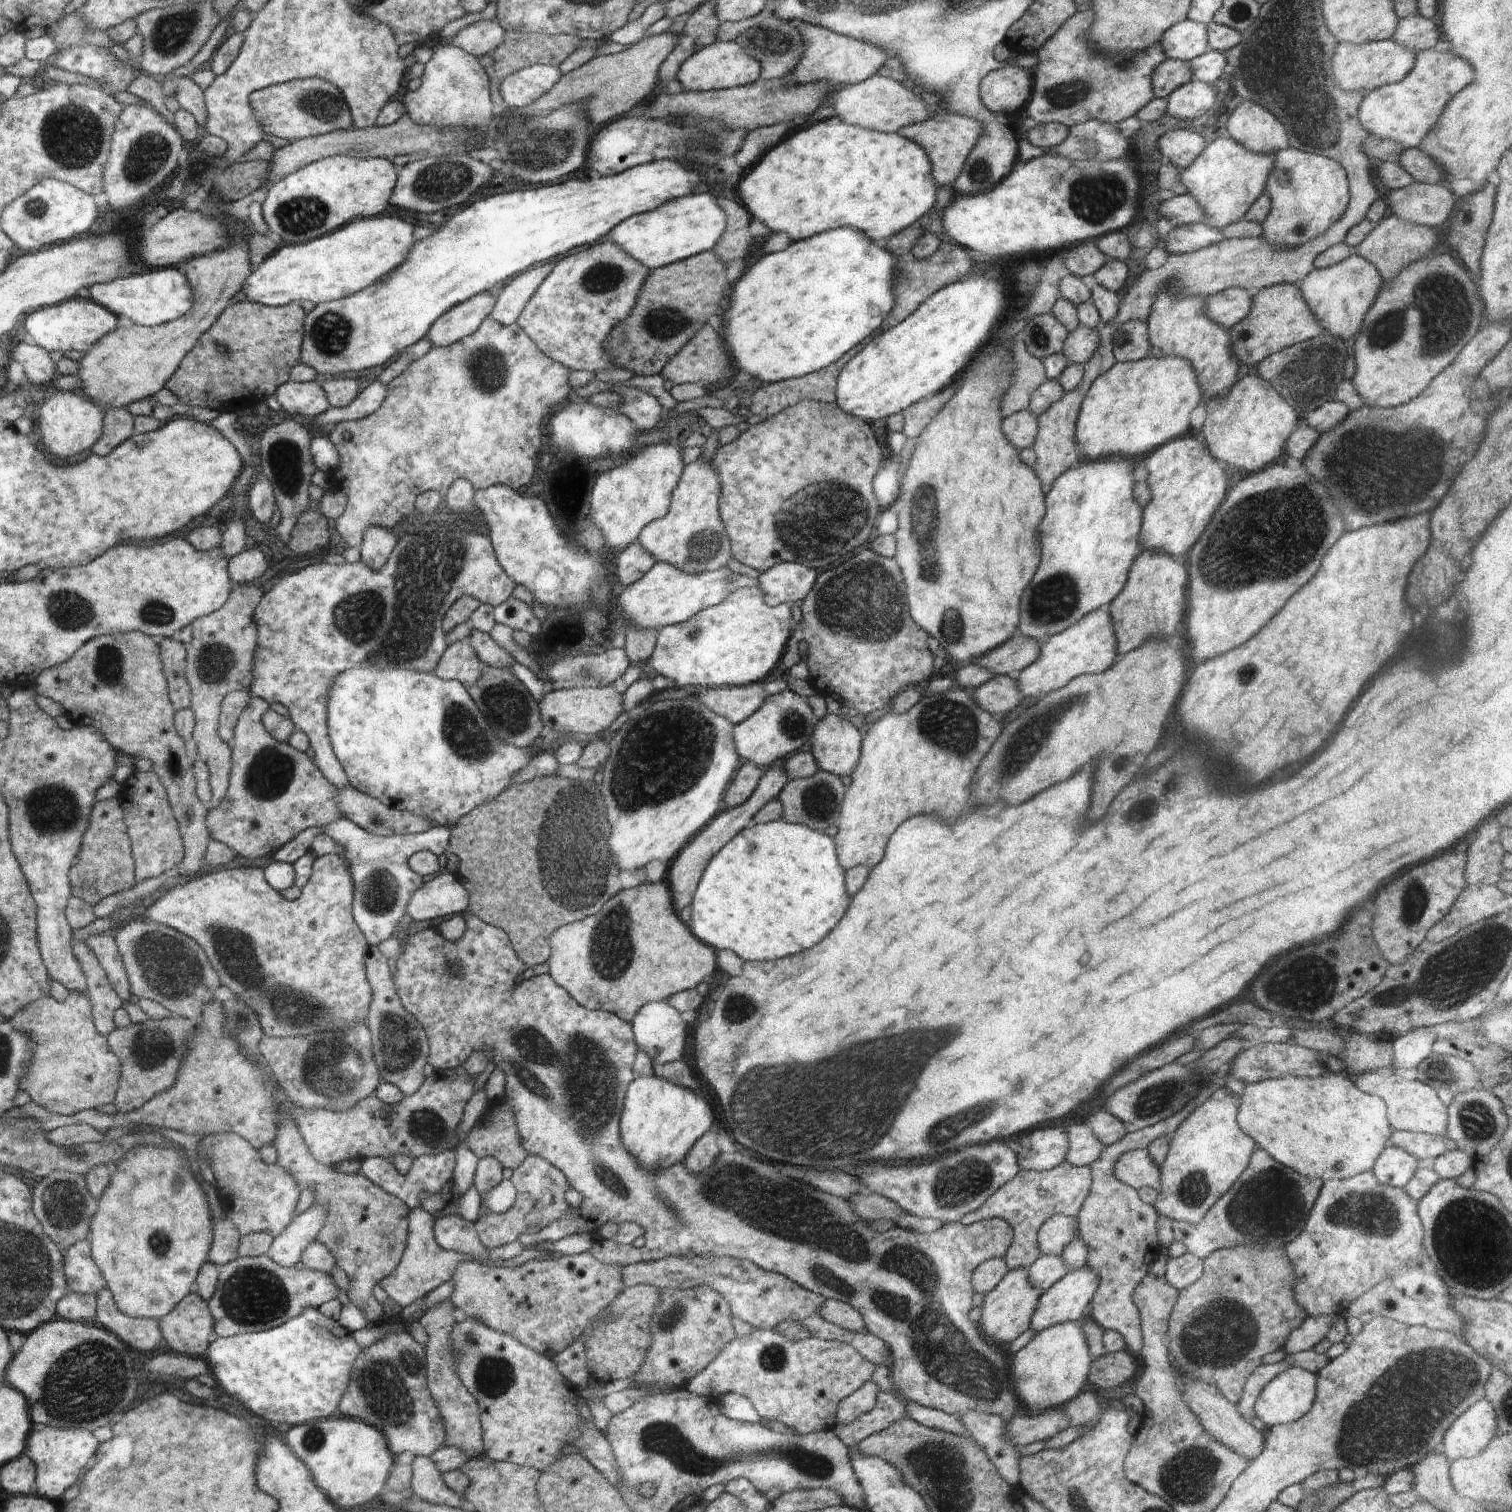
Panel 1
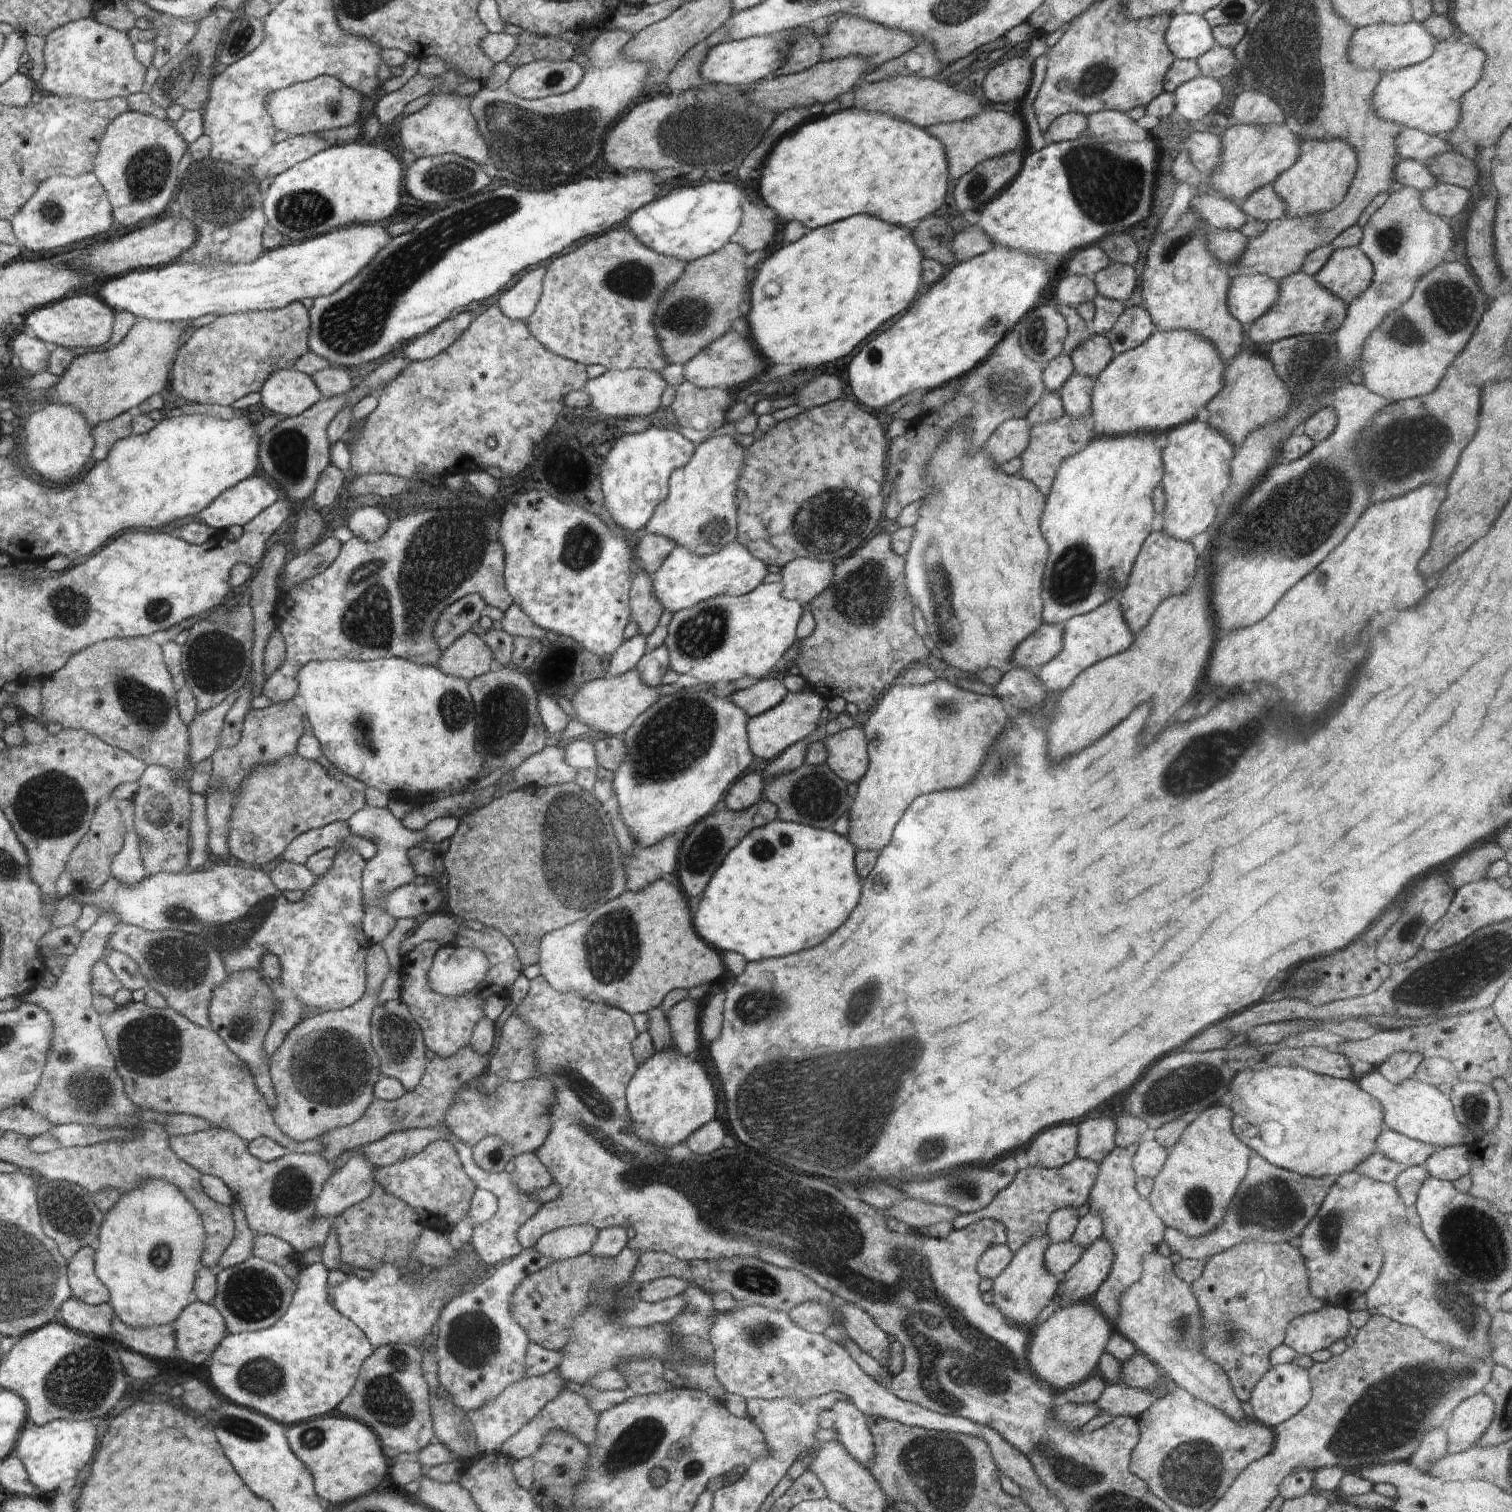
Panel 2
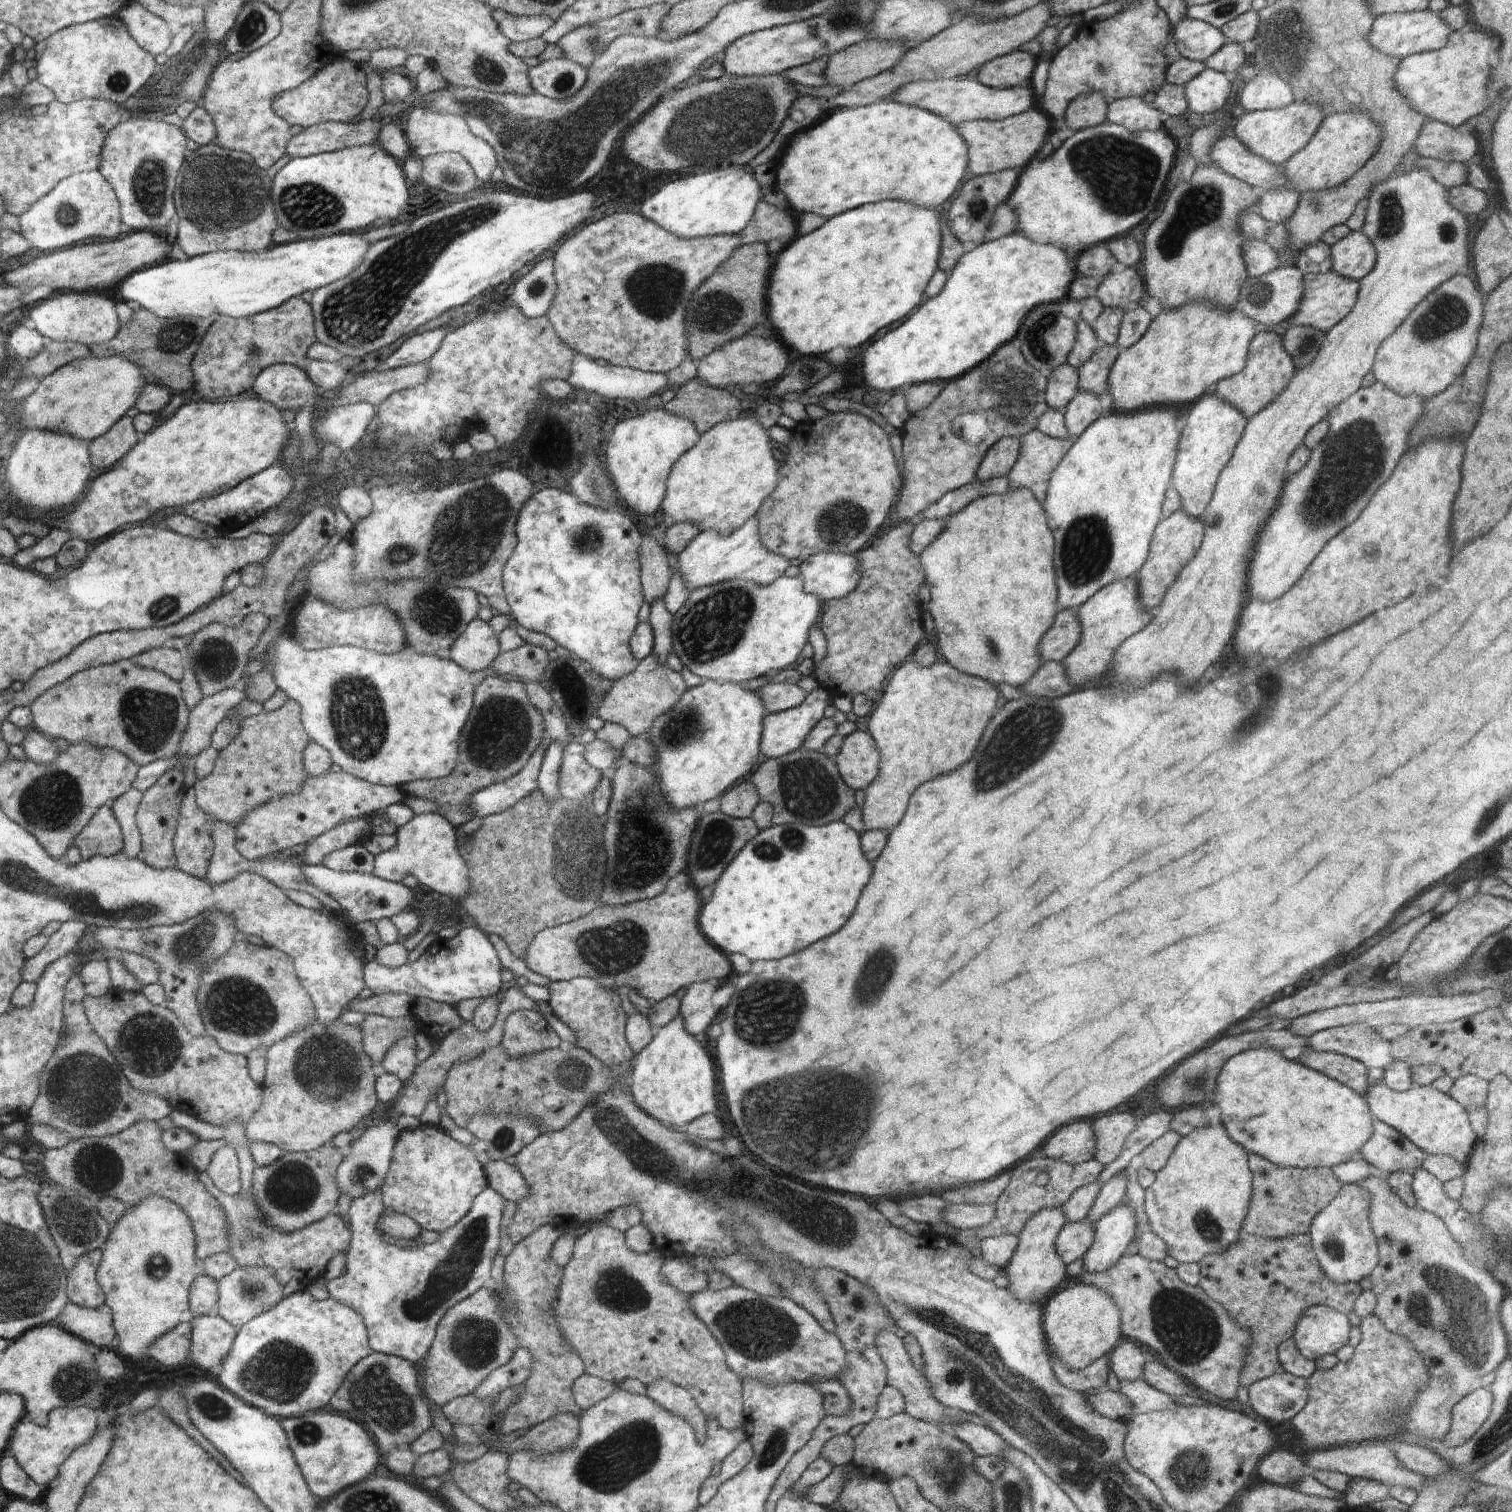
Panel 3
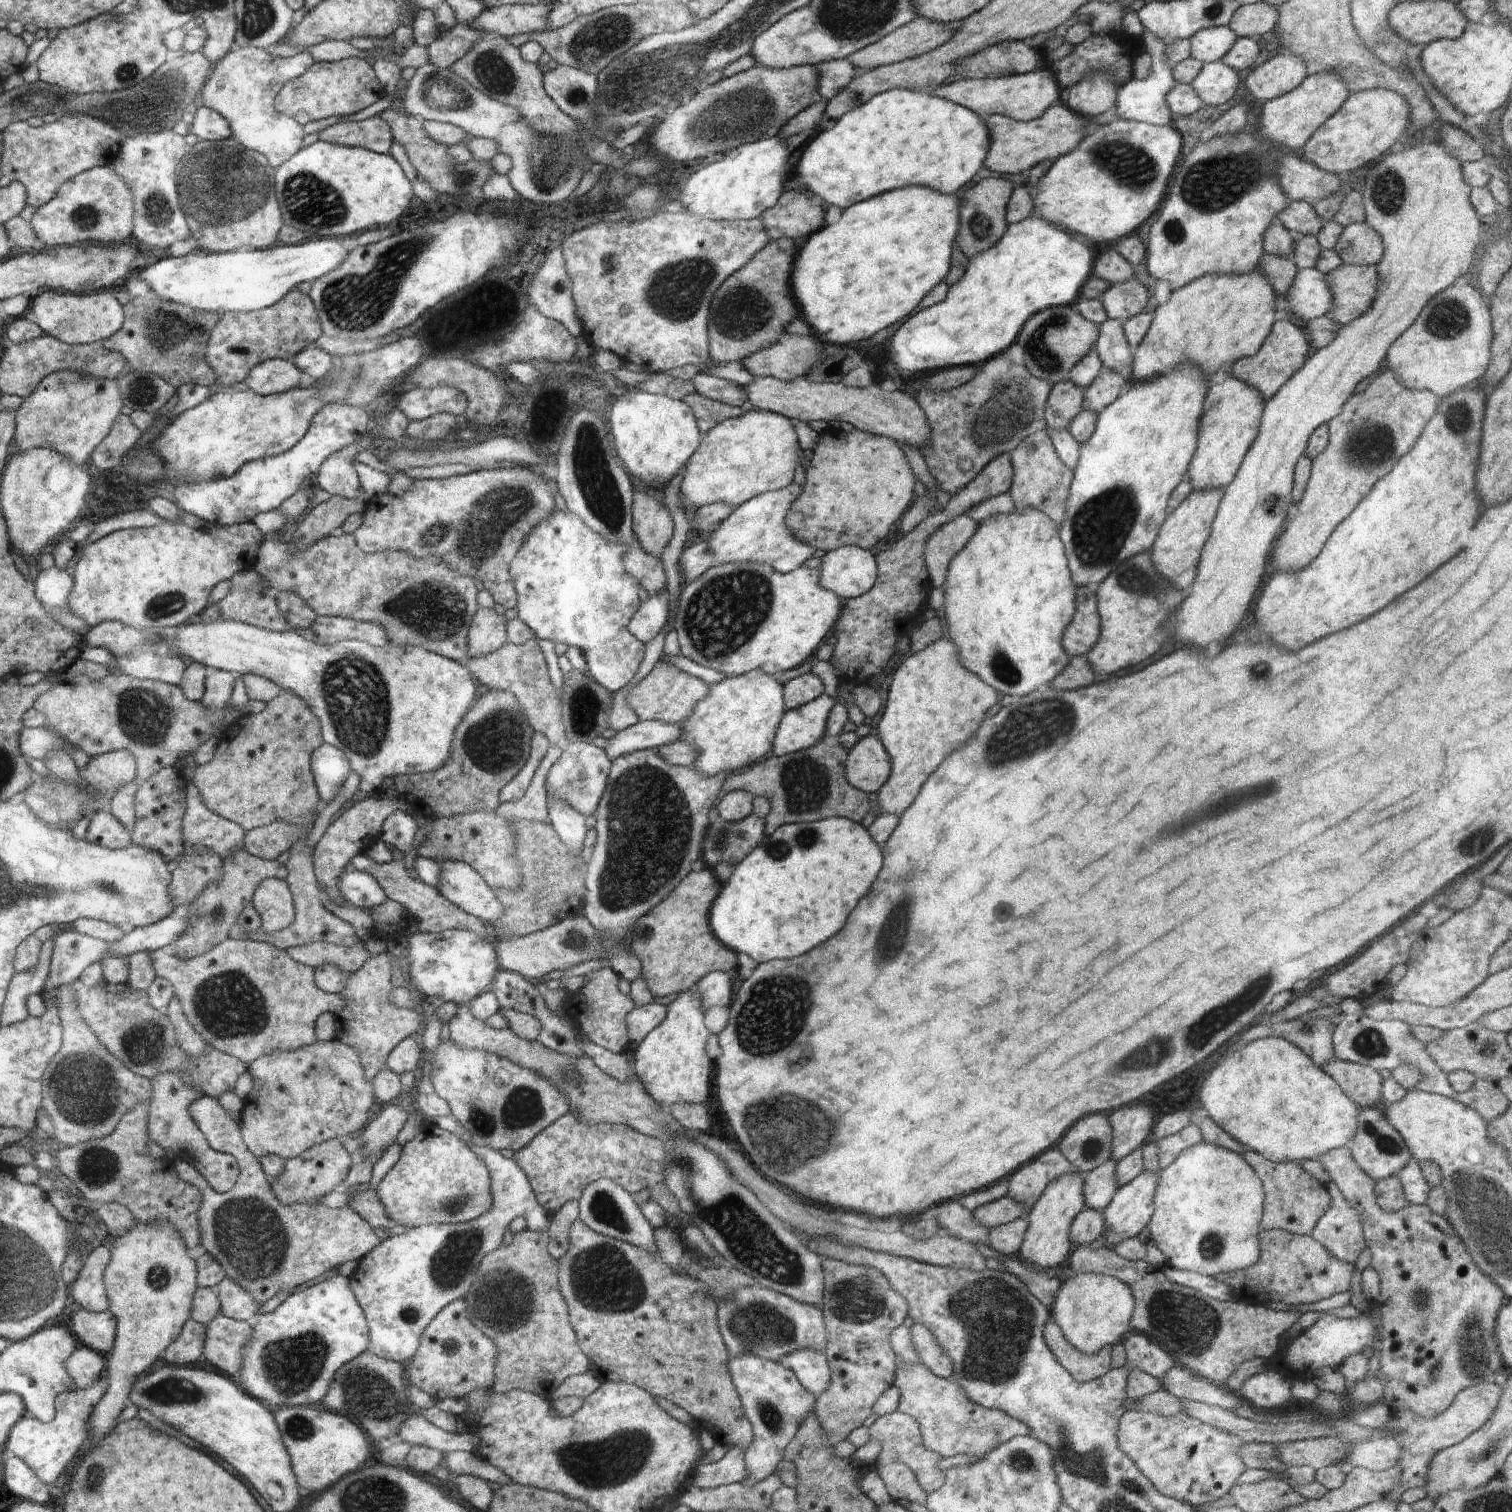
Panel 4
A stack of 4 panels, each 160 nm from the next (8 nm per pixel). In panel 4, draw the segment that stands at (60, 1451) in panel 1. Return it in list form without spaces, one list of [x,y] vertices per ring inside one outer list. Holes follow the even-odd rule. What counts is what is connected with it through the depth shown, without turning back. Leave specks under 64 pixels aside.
[[[105,1373],[87,1389],[74,1388],[72,1391],[60,1393],[55,1398],[55,1418],[52,1422],[43,1423],[40,1419],[24,1415],[12,1429],[4,1448],[10,1455],[20,1457],[43,1483],[56,1482],[70,1460],[77,1456],[76,1452],[82,1448],[82,1444],[85,1444],[86,1436],[89,1436],[91,1414],[98,1408],[98,1400],[102,1400],[106,1393],[104,1379]]]

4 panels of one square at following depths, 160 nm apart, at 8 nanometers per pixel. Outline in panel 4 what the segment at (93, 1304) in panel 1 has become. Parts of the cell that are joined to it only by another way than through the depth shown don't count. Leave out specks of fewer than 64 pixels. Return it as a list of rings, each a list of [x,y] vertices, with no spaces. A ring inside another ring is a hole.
[[[109,1308],[99,1313],[79,1309],[66,1314],[64,1320],[83,1346],[108,1356],[115,1343],[117,1327],[117,1320]]]

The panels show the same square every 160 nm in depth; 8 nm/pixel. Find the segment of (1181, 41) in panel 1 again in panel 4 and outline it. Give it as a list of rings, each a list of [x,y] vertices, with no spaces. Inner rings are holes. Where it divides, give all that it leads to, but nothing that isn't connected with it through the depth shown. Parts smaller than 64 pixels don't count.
[[[1228,25],[1203,28],[1190,38],[1191,56],[1203,63],[1220,61],[1237,38]]]

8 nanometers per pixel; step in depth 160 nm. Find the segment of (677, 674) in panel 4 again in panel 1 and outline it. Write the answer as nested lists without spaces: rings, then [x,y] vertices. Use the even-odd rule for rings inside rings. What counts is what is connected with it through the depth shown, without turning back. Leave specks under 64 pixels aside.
[[[614,684],[605,687],[586,689],[558,689],[546,692],[539,703],[539,713],[543,726],[554,729],[560,735],[571,735],[574,732],[586,734],[591,739],[606,732],[612,723],[623,712],[623,695],[615,689]]]

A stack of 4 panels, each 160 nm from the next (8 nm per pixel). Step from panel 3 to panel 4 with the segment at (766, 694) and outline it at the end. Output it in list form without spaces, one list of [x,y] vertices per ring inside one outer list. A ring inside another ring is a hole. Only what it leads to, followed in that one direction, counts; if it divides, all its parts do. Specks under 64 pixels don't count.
[[[806,673],[783,684],[783,705],[786,710],[795,709],[824,693],[824,685],[818,675]]]

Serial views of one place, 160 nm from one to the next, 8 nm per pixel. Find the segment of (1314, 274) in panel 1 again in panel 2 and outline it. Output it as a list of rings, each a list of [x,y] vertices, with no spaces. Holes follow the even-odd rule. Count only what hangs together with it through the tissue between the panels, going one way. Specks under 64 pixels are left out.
[[[1359,247],[1334,249],[1328,262],[1324,264],[1314,277],[1330,294],[1345,302],[1348,308],[1371,285],[1373,264]]]

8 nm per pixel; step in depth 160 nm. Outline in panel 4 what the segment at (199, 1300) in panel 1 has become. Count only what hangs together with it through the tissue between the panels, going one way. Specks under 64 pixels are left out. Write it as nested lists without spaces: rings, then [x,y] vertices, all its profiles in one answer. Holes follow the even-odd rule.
[[[218,1314],[206,1326],[204,1358],[224,1374],[237,1376],[243,1368],[243,1350],[252,1332],[253,1322],[237,1321]]]

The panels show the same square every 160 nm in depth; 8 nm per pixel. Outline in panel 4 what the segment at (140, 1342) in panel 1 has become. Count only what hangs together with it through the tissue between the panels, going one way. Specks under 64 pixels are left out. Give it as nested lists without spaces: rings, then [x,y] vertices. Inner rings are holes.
[[[191,1319],[183,1326],[179,1337],[167,1346],[162,1357],[170,1365],[186,1366],[200,1358],[204,1344],[206,1344],[206,1327]]]

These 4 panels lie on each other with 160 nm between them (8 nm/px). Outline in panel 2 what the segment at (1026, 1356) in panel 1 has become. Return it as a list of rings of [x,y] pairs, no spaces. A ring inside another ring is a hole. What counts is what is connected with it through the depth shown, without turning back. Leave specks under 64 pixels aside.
[[[1082,1300],[1057,1309],[1048,1320],[1035,1326],[1027,1346],[1033,1373],[1060,1393],[1096,1373],[1100,1355],[1115,1329],[1095,1304]]]

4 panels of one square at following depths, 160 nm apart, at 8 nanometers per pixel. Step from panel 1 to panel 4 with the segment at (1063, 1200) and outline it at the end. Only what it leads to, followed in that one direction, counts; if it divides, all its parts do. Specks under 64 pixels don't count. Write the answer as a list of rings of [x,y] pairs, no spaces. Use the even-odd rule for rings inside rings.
[[[1057,1146],[1041,1152],[1036,1158],[1016,1169],[1009,1177],[1008,1196],[1028,1207],[1028,1214],[1052,1181],[1072,1173],[1073,1164]]]

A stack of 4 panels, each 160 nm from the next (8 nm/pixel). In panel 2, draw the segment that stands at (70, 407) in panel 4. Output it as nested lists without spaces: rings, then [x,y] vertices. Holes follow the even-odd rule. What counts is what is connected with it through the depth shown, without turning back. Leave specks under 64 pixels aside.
[[[138,320],[114,348],[75,357],[58,384],[40,393],[40,403],[76,407],[92,426],[119,417],[126,411],[135,412],[168,384],[171,368],[180,350],[182,334],[188,330],[188,326],[191,326],[191,322]]]

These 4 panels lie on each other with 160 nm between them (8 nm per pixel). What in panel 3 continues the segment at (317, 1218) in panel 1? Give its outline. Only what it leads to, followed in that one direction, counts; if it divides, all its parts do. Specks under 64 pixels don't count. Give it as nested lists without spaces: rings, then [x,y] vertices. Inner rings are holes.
[[[391,1119],[373,1127],[365,1126],[356,1134],[355,1139],[347,1148],[343,1164],[339,1166],[338,1172],[335,1174],[335,1181],[341,1194],[355,1199],[381,1188],[391,1163],[394,1143],[397,1141],[399,1133],[395,1121]]]

